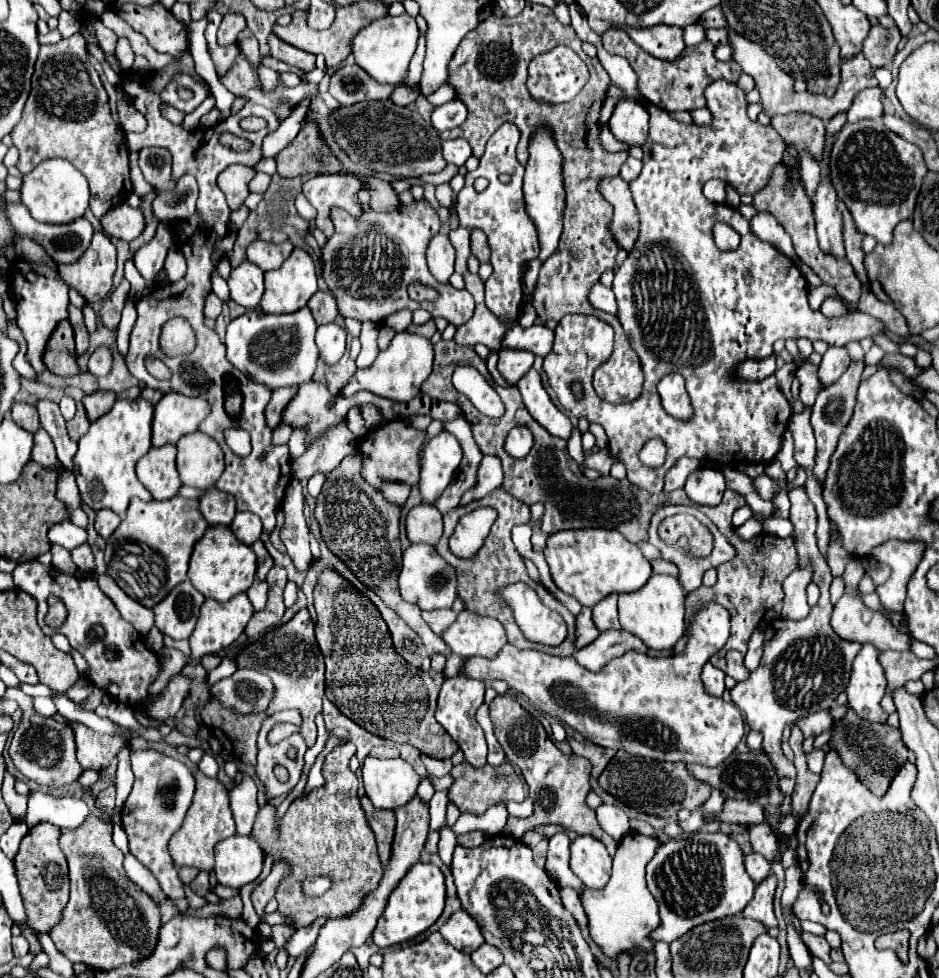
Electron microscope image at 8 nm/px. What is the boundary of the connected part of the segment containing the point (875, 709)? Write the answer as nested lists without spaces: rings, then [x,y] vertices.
[[[864,643],[854,659],[852,677],[848,683],[848,703],[862,719],[872,723],[886,723],[886,713],[880,707],[880,699],[886,693],[886,675],[878,661],[880,651],[870,643]]]

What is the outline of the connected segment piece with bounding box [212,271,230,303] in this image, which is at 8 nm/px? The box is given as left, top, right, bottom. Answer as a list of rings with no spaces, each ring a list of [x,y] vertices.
[[[214,271],[214,275],[212,275],[212,289],[214,289],[214,293],[224,301],[224,303],[228,303],[230,301],[230,291],[228,291],[228,283],[224,281],[224,279],[220,279],[218,277],[218,273]]]

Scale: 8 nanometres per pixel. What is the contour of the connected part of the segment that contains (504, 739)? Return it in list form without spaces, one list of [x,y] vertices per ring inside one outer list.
[[[496,695],[490,703],[490,719],[494,723],[496,739],[502,745],[508,763],[516,765],[528,783],[530,797],[534,801],[534,815],[528,819],[508,819],[504,833],[520,839],[524,831],[536,825],[562,825],[578,835],[592,835],[602,841],[610,855],[616,851],[616,841],[602,831],[596,821],[596,813],[586,805],[586,795],[590,793],[590,761],[578,755],[564,755],[546,735],[542,723],[534,719],[512,695]]]

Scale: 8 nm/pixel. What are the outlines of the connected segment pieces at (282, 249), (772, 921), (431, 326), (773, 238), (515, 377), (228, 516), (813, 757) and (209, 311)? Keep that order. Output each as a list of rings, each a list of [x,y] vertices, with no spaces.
[[[256,239],[250,247],[248,247],[248,261],[258,265],[262,271],[270,271],[270,269],[278,269],[284,259],[288,259],[288,255],[292,253],[292,243],[286,241],[282,245],[274,245],[274,243],[266,243]]]
[[[768,875],[754,893],[754,899],[746,905],[744,909],[744,917],[760,921],[764,927],[776,927],[776,917],[774,917],[774,909],[772,909],[772,899],[774,899],[774,891],[776,891],[776,877]]]
[[[431,319],[430,321],[421,326],[411,324],[407,330],[430,339],[432,335],[436,332],[437,328],[434,323],[434,320]]]
[[[756,213],[752,219],[750,219],[750,227],[752,227],[752,233],[762,239],[762,241],[768,241],[772,243],[780,253],[784,253],[786,257],[790,257],[792,261],[796,261],[796,253],[794,253],[794,247],[792,247],[792,241],[788,237],[788,233],[782,229],[782,225],[774,219],[774,215],[770,213]]]
[[[500,349],[498,371],[510,383],[516,385],[534,365],[534,355],[530,351],[516,351],[516,349]]]
[[[212,487],[200,497],[200,511],[208,525],[230,525],[236,515],[236,501],[232,495]]]
[[[812,749],[808,753],[808,767],[812,773],[820,773],[822,771],[822,763],[824,763],[824,751],[822,749]]]
[[[212,293],[208,299],[206,299],[206,305],[204,305],[204,315],[210,317],[210,319],[216,319],[222,311],[222,301]]]

